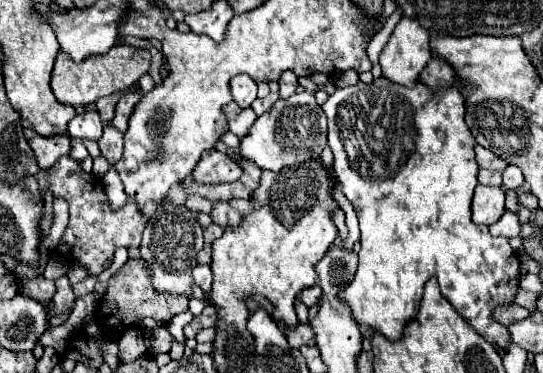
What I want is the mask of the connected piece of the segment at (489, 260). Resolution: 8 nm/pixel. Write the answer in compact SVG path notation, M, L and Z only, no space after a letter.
M379 77L373 79L371 83L363 83L359 81L357 85L351 87L343 87L343 89L335 89L335 93L323 103L323 111L327 115L329 121L329 147L333 151L333 171L337 175L337 179L343 185L343 195L351 201L351 205L357 211L359 217L359 227L361 227L361 251L359 251L359 267L357 273L353 277L353 281L345 287L345 291L341 293L341 299L345 299L353 311L353 317L359 325L375 329L379 333L383 333L389 339L399 339L403 325L407 321L411 321L417 315L419 309L419 301L421 301L421 293L423 293L423 285L427 283L429 277L437 277L441 293L447 301L451 301L451 305L469 321L469 325L473 325L473 329L477 333L481 333L489 343L493 343L493 347L497 349L497 353L503 357L507 353L507 345L509 345L509 331L507 327L499 325L493 317L491 311L499 305L499 303L511 303L519 285L515 283L519 279L519 261L511 259L513 257L513 249L509 245L509 239L505 237L493 237L489 233L489 227L485 225L475 225L471 221L471 199L473 199L473 189L479 183L477 181L477 173L479 173L479 165L475 161L475 137L471 133L471 129L465 123L465 85L461 81L455 81L449 87L441 87L437 91L429 89L429 85L425 85L423 81L417 81L415 87L403 87L397 85L393 81L389 81L387 77Z

